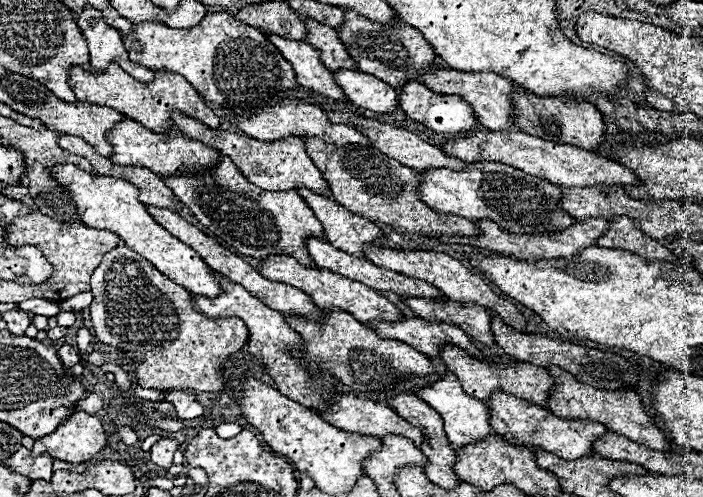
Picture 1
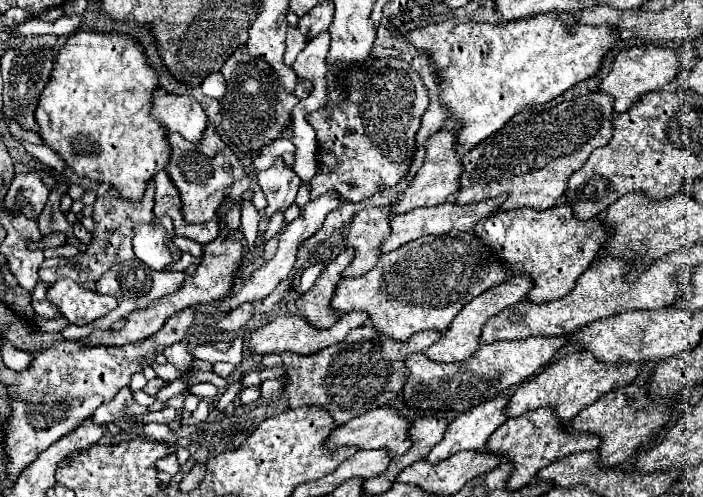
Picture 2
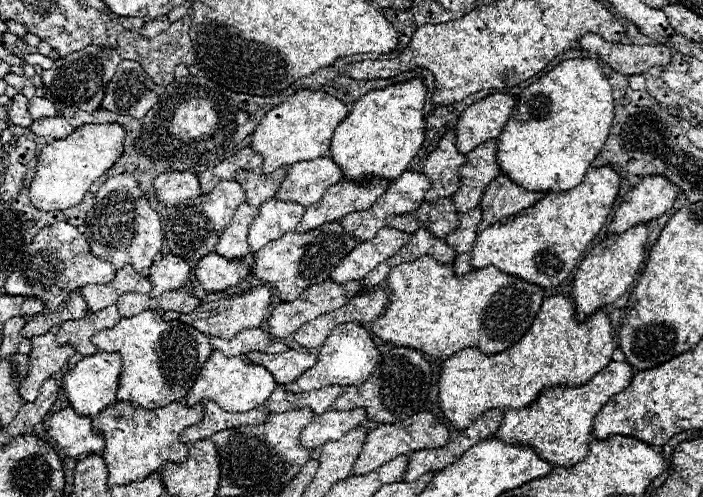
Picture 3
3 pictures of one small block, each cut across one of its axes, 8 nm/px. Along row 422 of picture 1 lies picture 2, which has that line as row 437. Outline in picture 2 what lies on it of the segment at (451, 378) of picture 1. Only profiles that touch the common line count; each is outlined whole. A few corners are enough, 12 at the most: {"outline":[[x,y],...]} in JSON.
{"outline":[[508,396],[460,414],[426,456],[480,450],[508,420]]}

